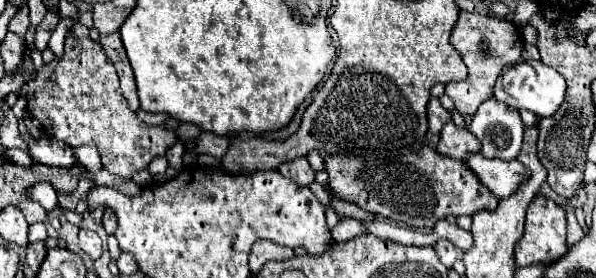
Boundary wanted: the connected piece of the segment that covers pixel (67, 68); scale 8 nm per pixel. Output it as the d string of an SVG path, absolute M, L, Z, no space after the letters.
M67 36L63 58L59 60L55 58L51 64L45 64L37 72L37 78L21 88L21 94L29 98L29 114L41 122L43 132L47 136L63 140L73 148L85 146L85 144L97 146L103 158L103 168L123 178L131 178L133 172L147 168L153 158L165 156L165 152L177 142L175 130L169 130L163 126L147 126L137 118L133 110L129 110L129 106L125 104L125 98L121 96L121 88L119 88L119 80L113 64L109 64L101 44L89 38Z

